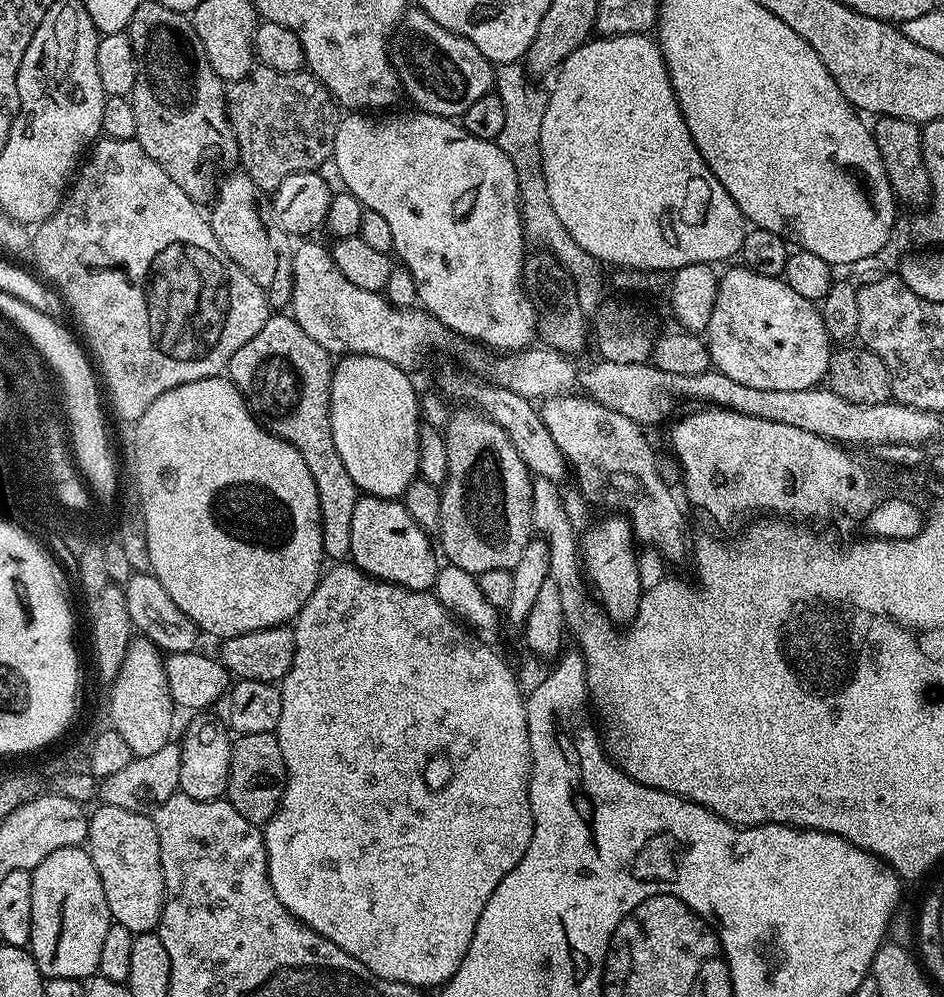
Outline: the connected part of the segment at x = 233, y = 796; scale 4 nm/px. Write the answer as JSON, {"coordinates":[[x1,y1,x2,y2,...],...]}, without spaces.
{"coordinates":[[275,732,246,734,232,740,226,799,234,806,234,810,238,810,238,814,242,814,242,818,257,826,267,824,280,805,284,793,284,777,284,759]]}

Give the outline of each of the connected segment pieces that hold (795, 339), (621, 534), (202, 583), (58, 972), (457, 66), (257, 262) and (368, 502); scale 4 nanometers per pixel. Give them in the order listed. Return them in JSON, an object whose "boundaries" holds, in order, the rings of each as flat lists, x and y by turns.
{"boundaries":[[[743,266,728,268,719,277,714,314,710,314,706,329,706,343,715,371,726,374,726,378,734,378,734,382,742,382,742,386,755,386,758,390,817,387,828,375,828,363,834,351,834,341,813,301,790,290,783,278,758,274]],[[623,514,601,516,604,517,585,536,583,533,582,568,605,614,611,618,613,624,627,626,638,614,642,595,640,564,636,561,638,544,632,535,632,524,627,516]],[[223,375,207,376,201,380,186,382,182,386,174,386,174,390,166,390,166,394,154,398,154,402,146,406,146,414,142,414,142,418,134,422,133,428,136,429,132,432,132,464,136,467,136,488,140,491,138,503,146,522,150,571,158,578,158,582,162,582,162,587,177,604,178,610,182,610,186,618,193,620,205,637,220,636,221,641,238,634,250,634,263,628,278,628,295,621,302,606,306,606,310,594,314,594,316,583,322,575,320,560,325,559,318,486,314,486,314,477,310,475,306,462,302,462,302,454,298,454,298,450,294,450,290,442,272,435,248,407,244,395]],[[66,846,62,850,54,850,54,854,46,854,42,862,31,871,32,889,32,925,28,948,40,975,54,978,70,978,87,981,98,973,98,957,102,955,102,942,106,939,106,930,114,922,110,914,110,906,106,906,106,890,102,890,102,878,98,878,98,870,94,870,94,862,90,858,87,847]],[[409,10,404,13,404,18,401,21,398,29,398,38,393,39,390,44,390,59,392,67,399,73,400,83,402,85,402,92,405,97,409,96,413,100,415,107,421,112,433,112,435,116,446,116,449,118,463,117,466,110,470,110,470,106,474,106,474,102,478,102,478,98,489,95,493,91,494,81,494,65,491,60,488,60,483,54,482,50,478,50,478,46,474,46,474,42,470,42,466,38,462,38,458,34,454,34,446,26,442,26,438,22,434,22,434,18,430,18,430,14,419,10]],[[228,174,219,181,211,201,210,223,218,246,264,291,269,309,284,310,292,302,293,237,278,226,271,199,247,174]],[[367,494,357,499,354,519,350,522,350,560,367,576,415,592,427,592,436,583,436,556,438,560,433,537,410,516,399,499,387,500]]]}

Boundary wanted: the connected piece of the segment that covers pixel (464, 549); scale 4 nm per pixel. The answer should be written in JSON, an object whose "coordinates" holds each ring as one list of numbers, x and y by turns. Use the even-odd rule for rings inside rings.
{"coordinates":[[468,406,456,411,460,412,453,411,448,427,443,429,448,477,439,489,438,548,447,563,479,578,486,570,510,570,518,566,522,550,533,539,534,477,502,426]]}

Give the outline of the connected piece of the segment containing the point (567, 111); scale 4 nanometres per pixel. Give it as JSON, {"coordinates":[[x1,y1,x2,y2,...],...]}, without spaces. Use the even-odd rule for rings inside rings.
{"coordinates":[[633,34,631,36,606,36,589,39,574,54,570,54,562,67,555,73,556,85,547,93,548,105,545,117,542,118,541,154,542,173,545,174,546,194,549,195,554,213,562,226,570,232,570,237,587,254,603,265,617,264,620,270,635,270,637,273,665,272,671,274,682,266,695,264,719,265,719,260,739,257,740,247,744,241,746,221,738,210,734,198,726,194,726,186,714,178,710,166,702,158,698,146,694,146,694,138,690,138,690,130,686,130,686,122,682,110,678,106,678,98,674,94,674,86,670,82,668,63,659,43,651,35]]}

